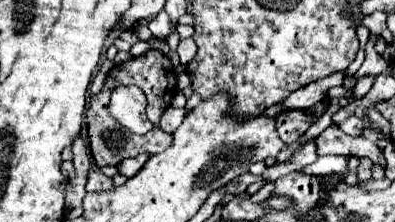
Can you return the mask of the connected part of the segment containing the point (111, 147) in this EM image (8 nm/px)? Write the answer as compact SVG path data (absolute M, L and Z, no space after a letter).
M103 87L103 91L95 97L97 103L89 105L87 109L87 129L89 129L89 147L91 147L91 155L97 163L97 167L105 167L105 165L119 165L123 159L127 157L135 157L139 153L159 153L165 151L171 145L171 135L165 135L161 129L153 129L147 135L135 135L131 131L121 129L121 125L109 115L109 95L111 89Z

